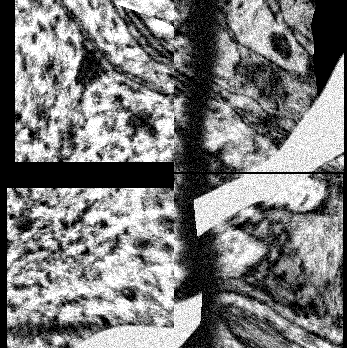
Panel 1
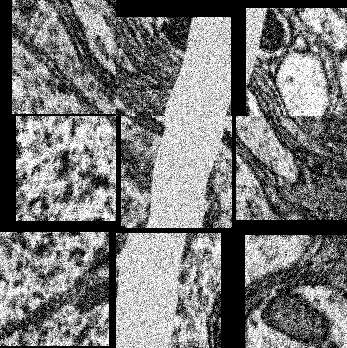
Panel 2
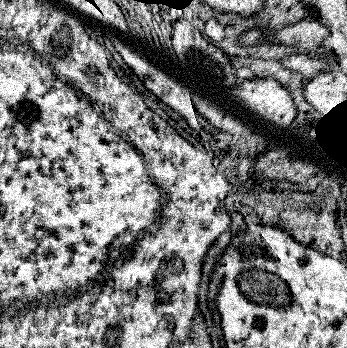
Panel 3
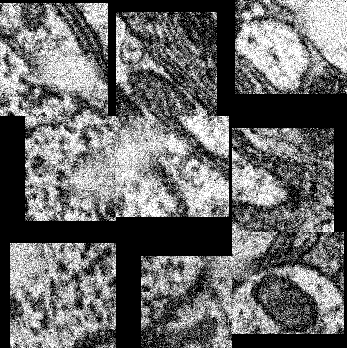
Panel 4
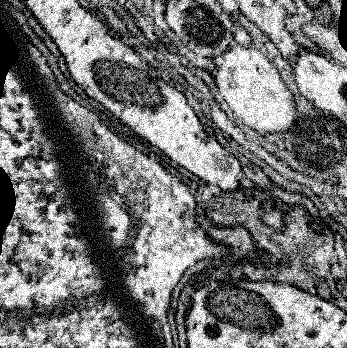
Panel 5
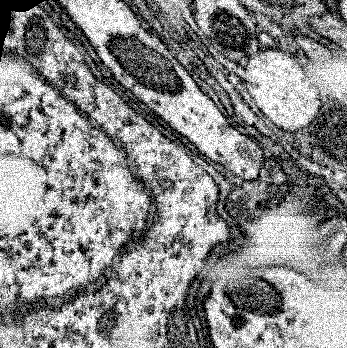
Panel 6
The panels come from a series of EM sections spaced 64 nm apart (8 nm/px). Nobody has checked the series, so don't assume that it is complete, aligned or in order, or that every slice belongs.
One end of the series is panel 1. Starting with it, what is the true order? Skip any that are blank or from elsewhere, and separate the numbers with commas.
1, 4, 2, 5, 6, 3

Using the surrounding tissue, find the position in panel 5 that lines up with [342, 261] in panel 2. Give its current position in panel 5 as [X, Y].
[299, 263]

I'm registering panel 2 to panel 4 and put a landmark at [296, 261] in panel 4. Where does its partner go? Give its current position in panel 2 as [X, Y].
[319, 285]

